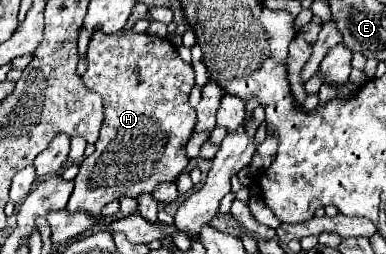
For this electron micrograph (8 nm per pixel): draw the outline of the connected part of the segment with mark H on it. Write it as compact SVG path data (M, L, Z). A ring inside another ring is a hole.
M121 30L115 34L95 32L87 46L87 64L83 82L89 90L101 94L105 118L95 152L81 162L81 170L75 178L75 190L65 210L89 210L91 214L97 214L111 200L119 200L121 196L137 198L145 192L153 194L159 184L175 182L185 172L189 162L185 146L197 124L195 110L187 100L191 88L195 86L195 72L191 64L179 58L177 48L167 38L137 34L133 30Z

